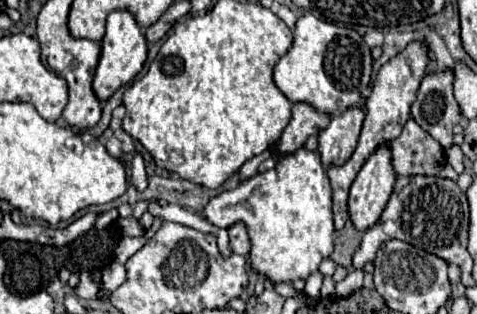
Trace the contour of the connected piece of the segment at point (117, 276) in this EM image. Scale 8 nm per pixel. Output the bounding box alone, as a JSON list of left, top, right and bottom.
[102,263,126,295]

